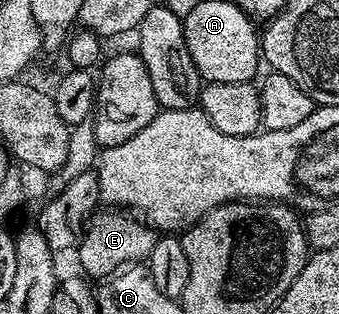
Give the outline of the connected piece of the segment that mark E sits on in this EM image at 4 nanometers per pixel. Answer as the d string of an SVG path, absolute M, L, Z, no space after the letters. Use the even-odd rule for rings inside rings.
M108 207L103 211L105 213L96 211L92 214L78 246L81 267L95 279L104 279L127 266L147 262L158 236L153 226L131 212L116 207Z

